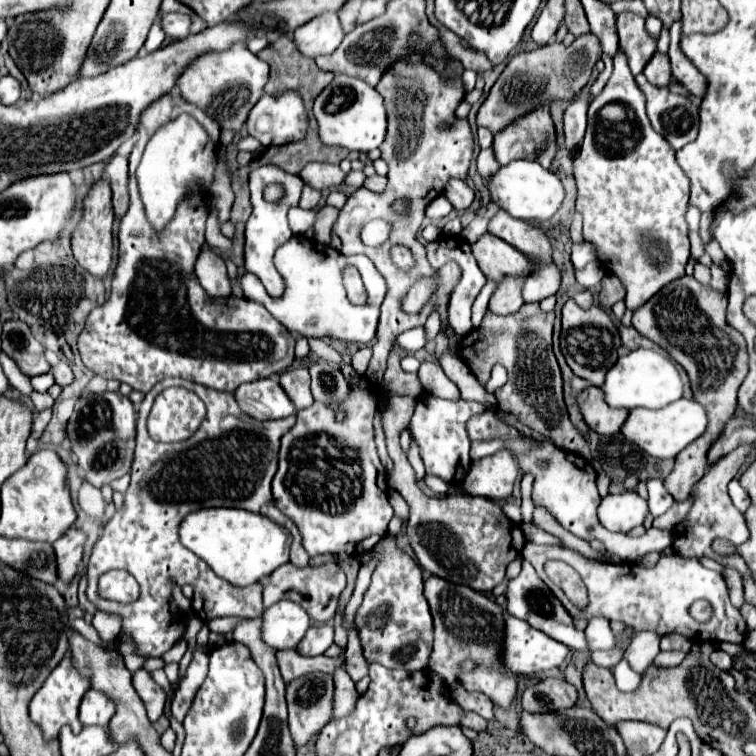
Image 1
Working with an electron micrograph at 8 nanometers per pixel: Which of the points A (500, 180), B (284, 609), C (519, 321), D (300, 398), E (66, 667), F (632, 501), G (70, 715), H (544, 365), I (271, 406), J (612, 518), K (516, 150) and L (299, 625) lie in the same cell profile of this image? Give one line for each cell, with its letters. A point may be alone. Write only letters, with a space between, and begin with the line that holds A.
A
B L
C H
D
E G
F J
I
K

